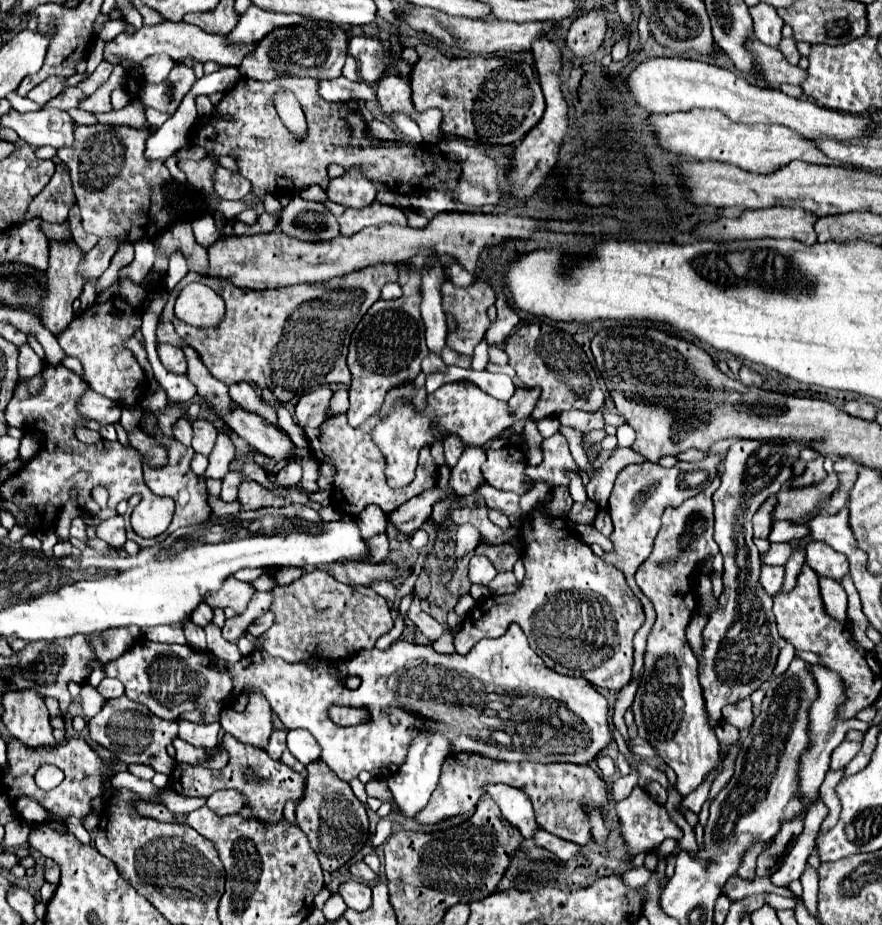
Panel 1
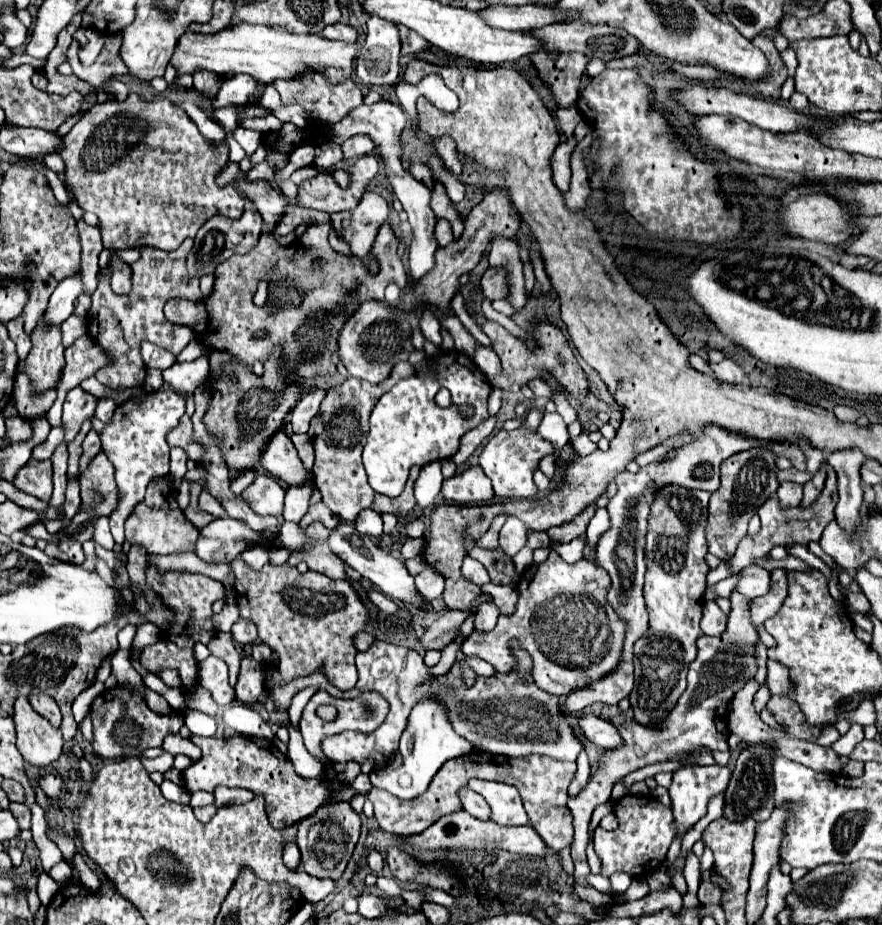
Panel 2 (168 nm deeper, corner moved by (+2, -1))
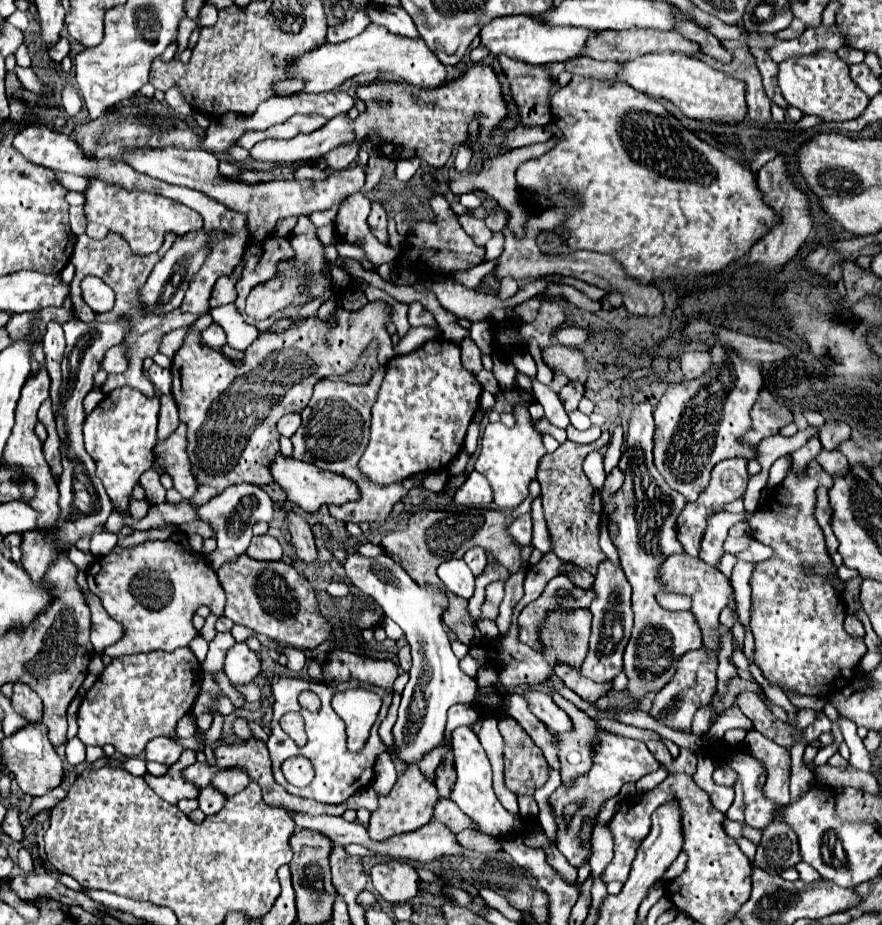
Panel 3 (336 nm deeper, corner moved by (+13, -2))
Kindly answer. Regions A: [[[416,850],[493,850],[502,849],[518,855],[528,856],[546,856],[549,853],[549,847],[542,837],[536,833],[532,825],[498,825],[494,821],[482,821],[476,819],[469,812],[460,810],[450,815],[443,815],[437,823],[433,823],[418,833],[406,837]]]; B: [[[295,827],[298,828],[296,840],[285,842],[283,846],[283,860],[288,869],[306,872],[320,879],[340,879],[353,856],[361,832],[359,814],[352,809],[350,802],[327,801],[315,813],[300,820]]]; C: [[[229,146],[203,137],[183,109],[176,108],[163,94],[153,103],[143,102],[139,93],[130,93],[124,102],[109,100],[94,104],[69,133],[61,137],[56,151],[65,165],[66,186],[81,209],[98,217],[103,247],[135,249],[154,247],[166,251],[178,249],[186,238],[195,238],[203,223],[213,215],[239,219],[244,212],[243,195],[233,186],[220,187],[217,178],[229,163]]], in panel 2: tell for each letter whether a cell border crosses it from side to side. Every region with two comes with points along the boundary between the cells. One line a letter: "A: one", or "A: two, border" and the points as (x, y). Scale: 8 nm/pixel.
A: one
B: two, border (295, 841), (300, 853), (300, 867), (303, 871)
C: one

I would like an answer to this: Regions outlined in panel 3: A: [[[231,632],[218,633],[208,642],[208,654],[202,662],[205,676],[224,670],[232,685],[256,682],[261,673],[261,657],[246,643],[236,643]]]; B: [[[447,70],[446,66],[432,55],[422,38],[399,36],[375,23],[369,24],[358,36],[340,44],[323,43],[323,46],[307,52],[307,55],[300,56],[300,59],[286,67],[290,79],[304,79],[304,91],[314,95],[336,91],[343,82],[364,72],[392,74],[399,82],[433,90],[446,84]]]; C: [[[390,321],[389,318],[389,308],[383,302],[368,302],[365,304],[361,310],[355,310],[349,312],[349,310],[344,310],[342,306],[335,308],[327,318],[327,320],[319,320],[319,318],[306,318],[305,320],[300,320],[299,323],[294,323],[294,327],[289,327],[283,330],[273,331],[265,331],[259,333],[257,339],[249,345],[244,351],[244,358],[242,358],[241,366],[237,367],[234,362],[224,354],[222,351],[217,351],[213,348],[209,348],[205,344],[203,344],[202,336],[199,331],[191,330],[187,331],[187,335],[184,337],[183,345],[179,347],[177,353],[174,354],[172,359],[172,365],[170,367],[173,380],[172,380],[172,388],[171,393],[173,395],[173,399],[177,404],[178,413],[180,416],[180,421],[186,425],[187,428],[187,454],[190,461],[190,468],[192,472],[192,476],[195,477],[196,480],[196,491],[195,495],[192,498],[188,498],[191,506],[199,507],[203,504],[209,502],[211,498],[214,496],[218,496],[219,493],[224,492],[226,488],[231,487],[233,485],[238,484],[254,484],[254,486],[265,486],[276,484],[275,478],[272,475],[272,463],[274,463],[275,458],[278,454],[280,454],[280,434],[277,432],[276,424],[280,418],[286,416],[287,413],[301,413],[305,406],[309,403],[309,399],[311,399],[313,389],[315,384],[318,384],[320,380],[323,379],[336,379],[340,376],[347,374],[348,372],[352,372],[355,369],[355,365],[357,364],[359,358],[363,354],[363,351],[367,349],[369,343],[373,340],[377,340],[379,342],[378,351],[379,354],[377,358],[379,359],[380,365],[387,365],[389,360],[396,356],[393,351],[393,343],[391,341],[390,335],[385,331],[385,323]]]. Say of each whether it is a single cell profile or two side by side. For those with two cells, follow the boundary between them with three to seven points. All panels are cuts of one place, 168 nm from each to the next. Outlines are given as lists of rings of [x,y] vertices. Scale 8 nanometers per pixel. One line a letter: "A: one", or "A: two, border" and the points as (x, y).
A: two, border (236, 643), (225, 651), (222, 669)
B: one
C: one

